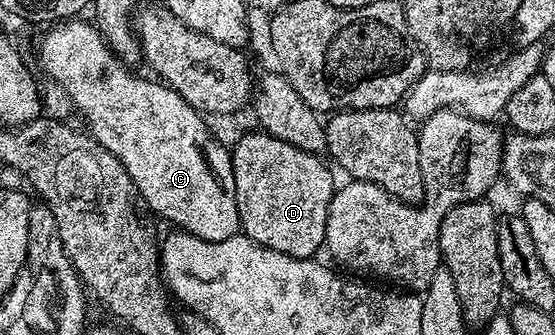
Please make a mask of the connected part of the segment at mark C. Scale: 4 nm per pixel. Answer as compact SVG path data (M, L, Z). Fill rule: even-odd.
M66 19L50 28L53 30L41 41L41 65L55 80L61 81L74 107L85 116L88 132L107 147L111 155L121 160L127 175L131 175L140 200L142 197L173 227L204 241L231 239L241 232L233 159L230 150L221 146L224 144L214 136L210 126L205 126L206 118L160 80L133 77L134 70L109 50L109 44L101 37L96 24L89 22L88 25L81 20L85 19Z

